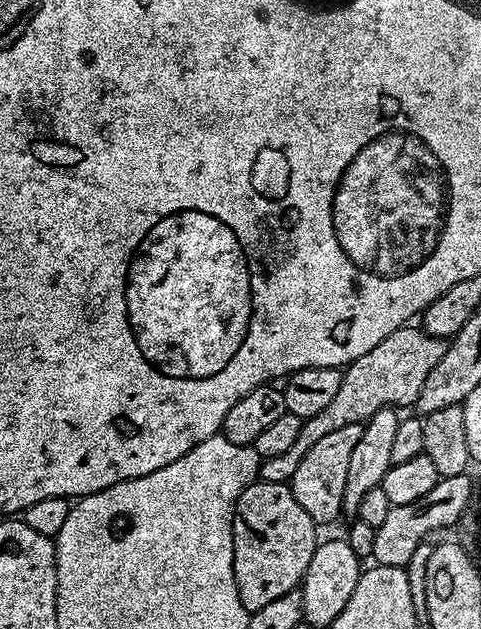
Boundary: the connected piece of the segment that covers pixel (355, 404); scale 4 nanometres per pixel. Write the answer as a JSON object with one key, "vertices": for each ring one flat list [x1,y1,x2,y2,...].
{"vertices":[[403,326,396,329,384,342,372,346,368,354,360,354,351,364,345,365,344,375,340,391,336,398,320,410,312,418,303,420,300,438,296,438,296,443,289,450,284,450,282,456,263,460,260,469,261,479,277,484,285,484,296,474,296,466,320,442,320,438,325,438,328,434,340,430,343,426,362,424,369,420,372,414,376,414,385,408,403,410,409,406,417,405,420,390,424,390,424,378,432,374,432,366,440,362,446,353,447,341,437,340,435,336,429,336,418,326]]}

